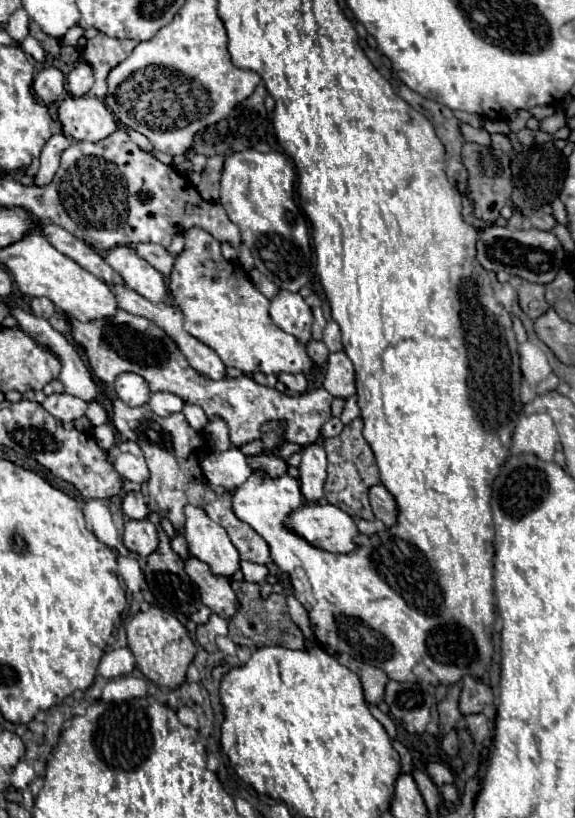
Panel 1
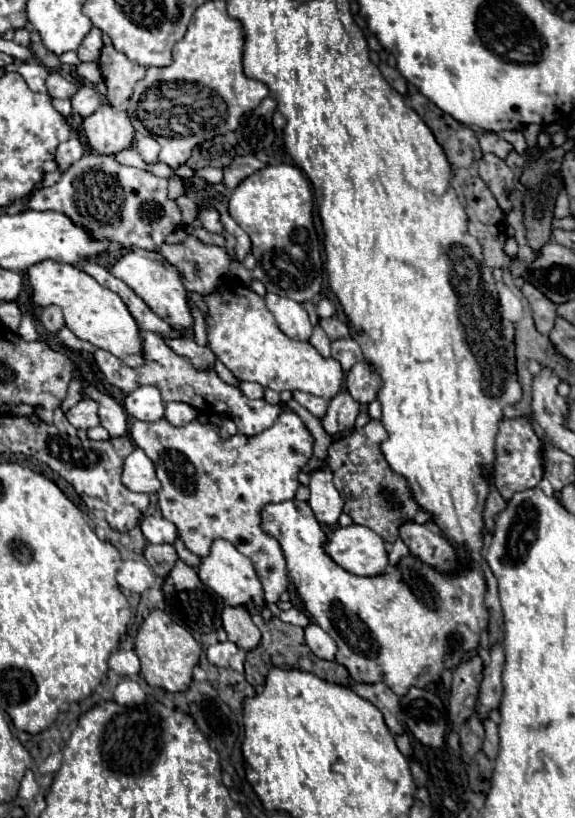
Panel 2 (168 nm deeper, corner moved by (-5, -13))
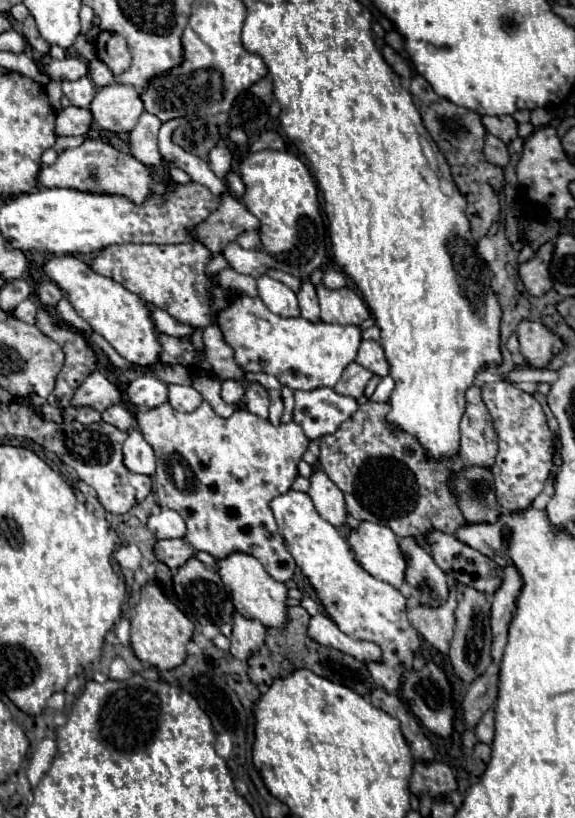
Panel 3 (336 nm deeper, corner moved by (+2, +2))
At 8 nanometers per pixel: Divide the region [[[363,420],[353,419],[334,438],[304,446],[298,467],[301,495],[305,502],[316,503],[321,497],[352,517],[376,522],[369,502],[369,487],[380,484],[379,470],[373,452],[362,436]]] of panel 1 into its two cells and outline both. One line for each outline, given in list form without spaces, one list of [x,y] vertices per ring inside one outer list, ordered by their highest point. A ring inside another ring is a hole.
[[[353,419],[334,438],[321,440],[327,455],[327,478],[324,482],[324,498],[352,517],[376,522],[369,502],[369,487],[380,484],[379,470],[373,452],[362,436],[363,420]]]
[[[321,441],[304,446],[298,467],[301,495],[305,502],[316,503],[324,496],[324,482],[327,478],[327,455]]]

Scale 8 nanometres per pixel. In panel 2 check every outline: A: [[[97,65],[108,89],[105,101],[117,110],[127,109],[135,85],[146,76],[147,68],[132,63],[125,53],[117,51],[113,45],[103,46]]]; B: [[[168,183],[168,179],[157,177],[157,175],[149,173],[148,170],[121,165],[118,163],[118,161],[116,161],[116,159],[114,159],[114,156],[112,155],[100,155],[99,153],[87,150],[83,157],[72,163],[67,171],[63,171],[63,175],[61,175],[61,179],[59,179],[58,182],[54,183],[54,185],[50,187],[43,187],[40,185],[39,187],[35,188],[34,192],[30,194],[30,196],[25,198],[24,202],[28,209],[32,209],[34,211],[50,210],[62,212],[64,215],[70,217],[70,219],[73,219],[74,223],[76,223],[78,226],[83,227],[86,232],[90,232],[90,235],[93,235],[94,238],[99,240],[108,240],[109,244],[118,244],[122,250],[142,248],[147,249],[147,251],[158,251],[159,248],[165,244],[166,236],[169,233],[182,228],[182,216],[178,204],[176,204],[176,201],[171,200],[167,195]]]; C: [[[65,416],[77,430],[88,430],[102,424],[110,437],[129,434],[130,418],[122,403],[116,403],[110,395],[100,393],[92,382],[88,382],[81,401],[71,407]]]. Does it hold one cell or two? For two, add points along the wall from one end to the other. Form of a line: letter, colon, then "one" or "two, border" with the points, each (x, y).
A: one
B: one
C: two, border (83, 398), (93, 398), (97, 402), (100, 423)

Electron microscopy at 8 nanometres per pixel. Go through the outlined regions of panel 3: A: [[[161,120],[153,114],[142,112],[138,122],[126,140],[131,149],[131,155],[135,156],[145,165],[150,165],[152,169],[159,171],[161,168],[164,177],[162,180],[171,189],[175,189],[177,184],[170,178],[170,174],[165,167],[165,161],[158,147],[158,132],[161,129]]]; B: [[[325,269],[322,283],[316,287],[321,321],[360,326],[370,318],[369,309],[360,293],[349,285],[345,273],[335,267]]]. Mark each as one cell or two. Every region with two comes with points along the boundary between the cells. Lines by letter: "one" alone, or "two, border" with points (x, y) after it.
A: one
B: two, border (321, 285), (330, 289), (349, 285)

